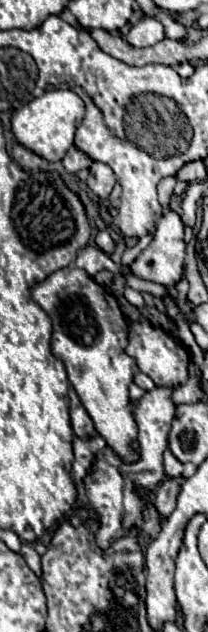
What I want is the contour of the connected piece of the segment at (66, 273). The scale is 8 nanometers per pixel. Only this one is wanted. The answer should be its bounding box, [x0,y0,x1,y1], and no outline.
[32,267,140,463]

